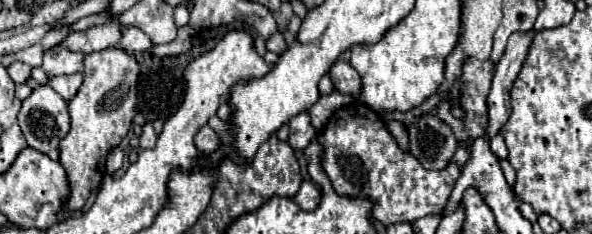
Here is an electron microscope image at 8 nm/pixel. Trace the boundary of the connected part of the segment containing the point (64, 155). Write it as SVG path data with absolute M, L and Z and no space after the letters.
M109 48L85 56L85 80L69 100L71 130L59 144L59 162L63 164L69 180L71 194L63 206L65 212L81 212L91 190L93 182L103 180L107 154L127 136L133 116L137 114L137 76L139 64L121 48Z

